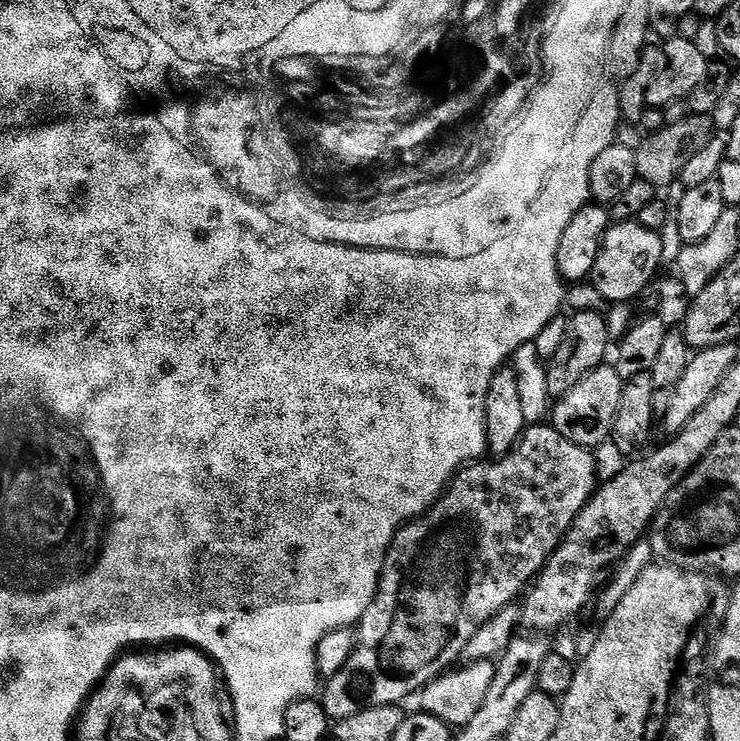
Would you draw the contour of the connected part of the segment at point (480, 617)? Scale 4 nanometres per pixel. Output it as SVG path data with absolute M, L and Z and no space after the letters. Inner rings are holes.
M551 423L534 424L525 427L524 437L520 439L520 443L511 452L507 452L499 458L489 459L489 464L473 462L468 467L461 468L435 505L429 508L425 515L419 516L417 520L404 525L400 533L393 538L392 544L388 548L388 556L384 559L384 574L380 577L376 596L372 599L372 604L366 610L366 614L358 625L356 649L353 650L346 666L342 666L342 670L338 670L338 674L334 674L325 683L328 684L325 688L323 685L322 703L329 721L345 720L350 718L350 714L358 714L362 710L374 706L400 704L404 702L407 696L413 695L412 697L415 697L436 677L443 676L459 661L466 644L474 637L481 624L490 622L500 610L511 605L516 600L515 596L520 598L525 595L526 589L539 576L546 561L554 554L556 547L564 541L568 527L578 518L578 514L586 507L592 493L598 487L598 479L596 480L597 453L591 448L583 448L574 442L570 442L570 438L562 438L562 434L558 434L558 430L553 428Z

